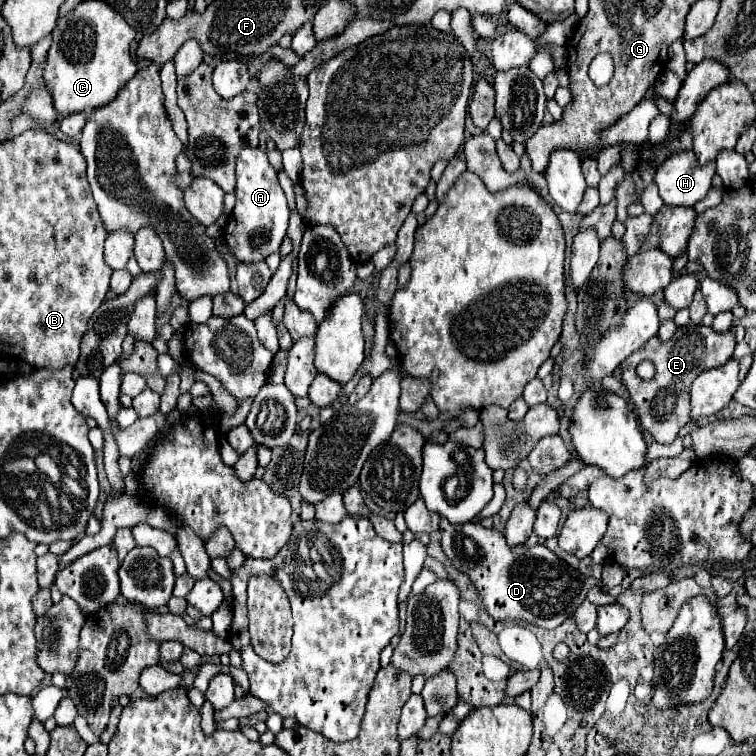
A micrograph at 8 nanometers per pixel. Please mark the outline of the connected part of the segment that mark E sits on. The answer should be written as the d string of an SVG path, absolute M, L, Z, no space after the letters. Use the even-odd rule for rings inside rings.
M686 325L686 327L678 327L676 333L672 335L672 339L668 341L662 341L658 335L654 335L650 339L650 343L646 343L646 347L642 347L642 351L636 351L634 355L630 355L630 359L626 359L626 363L622 363L622 379L628 387L628 393L630 393L630 399L634 401L636 405L636 411L638 411L638 419L640 419L640 425L654 437L654 441L658 443L666 443L668 439L668 433L666 433L666 423L668 423L668 429L676 435L678 429L672 429L676 425L676 415L670 417L670 407L672 407L672 399L682 399L686 401L690 397L690 387L692 387L692 381L702 373L702 371L710 371L712 367L722 367L726 363L726 355L732 355L734 351L734 333L732 331L726 331L726 333L716 333L714 329L710 327L704 327L704 325ZM642 361L654 361L656 365L656 375L648 381L640 379L638 373L636 373L636 367L638 363Z

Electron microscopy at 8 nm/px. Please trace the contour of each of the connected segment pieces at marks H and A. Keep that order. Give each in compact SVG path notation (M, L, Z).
M676 151L656 167L654 183L658 185L664 205L696 205L712 187L714 173L714 161L700 167L692 151Z
M244 147L236 159L236 207L226 225L226 243L238 263L260 263L280 249L288 229L290 209L284 191L270 167L268 157L260 149Z

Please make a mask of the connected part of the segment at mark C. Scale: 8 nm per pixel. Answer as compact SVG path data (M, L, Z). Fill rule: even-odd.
M80 3L66 19L58 19L52 31L54 43L48 51L44 81L50 87L54 107L60 115L90 113L92 109L108 105L118 91L138 73L130 57L130 43L134 29L106 3Z

